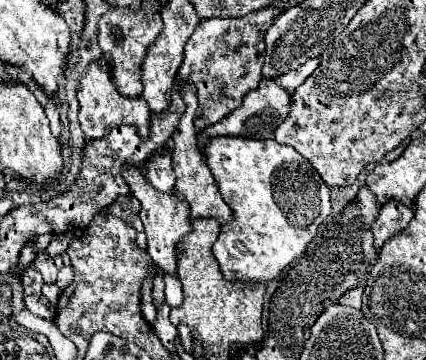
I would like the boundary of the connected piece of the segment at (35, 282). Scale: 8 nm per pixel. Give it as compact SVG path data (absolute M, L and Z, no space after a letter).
M29 268L23 276L21 276L21 286L23 286L23 294L25 294L25 308L41 318L51 320L51 312L49 308L41 302L41 286L43 280L39 278L39 272L35 272L33 268Z

